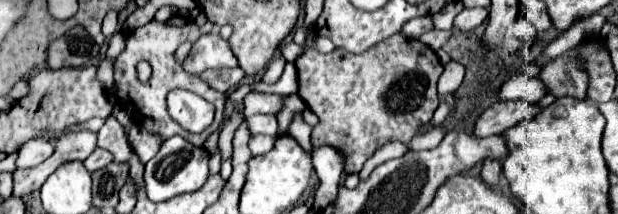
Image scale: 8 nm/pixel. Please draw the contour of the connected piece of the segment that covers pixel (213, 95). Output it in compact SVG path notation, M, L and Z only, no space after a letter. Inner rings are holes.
M173 16L169 22L161 24L157 20L151 20L149 24L137 28L137 30L131 30L127 34L127 44L125 44L125 50L115 58L113 62L113 70L115 70L115 86L117 86L117 92L119 94L119 102L133 112L137 112L141 118L147 118L143 120L143 124L153 130L153 132L159 132L163 138L169 138L169 136L183 136L187 138L189 142L193 144L199 144L203 146L203 142L207 140L209 134L213 134L219 126L221 126L221 120L223 120L223 112L225 112L225 94L221 92L215 92L211 90L201 78L189 74L183 70L183 66L173 58L173 52L179 48L179 44L183 44L187 40L187 34L191 30L191 20L185 18L185 16ZM141 60L147 60L151 66L153 66L153 76L149 78L149 82L145 84L139 84L137 80L137 72L135 72L135 64L141 62ZM175 88L183 88L183 90L189 90L189 92L195 92L199 94L201 98L211 102L215 107L215 117L213 124L211 124L205 132L201 134L193 134L193 132L187 132L185 128L181 128L167 112L167 94Z

